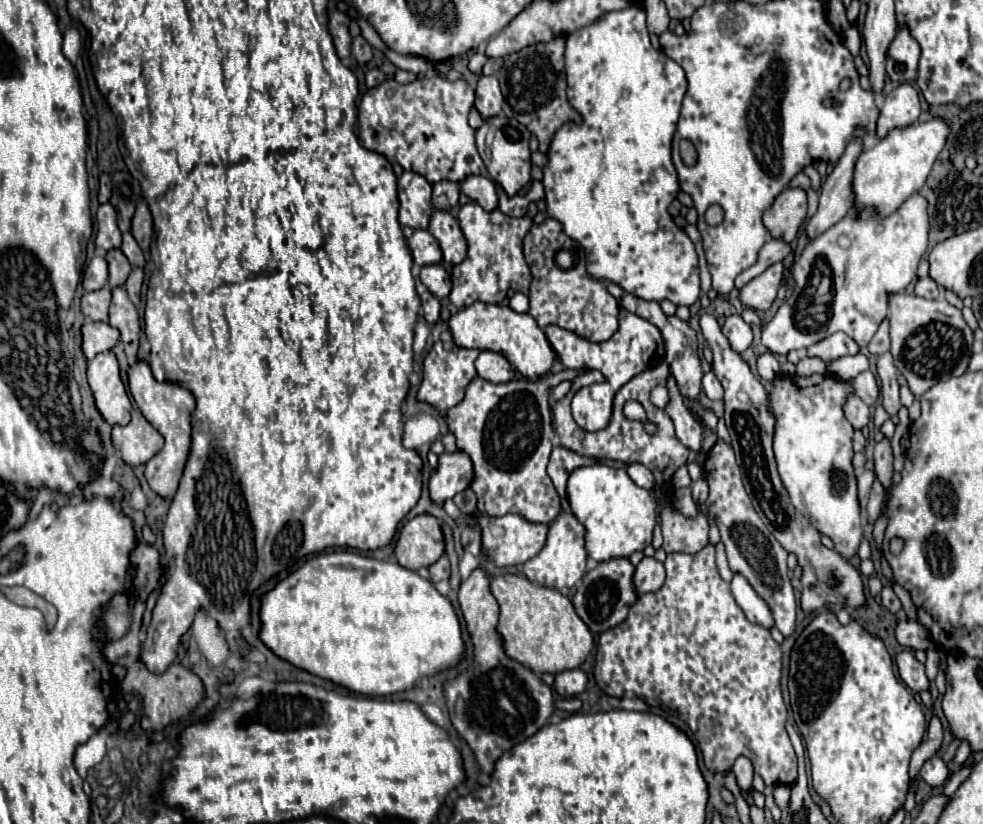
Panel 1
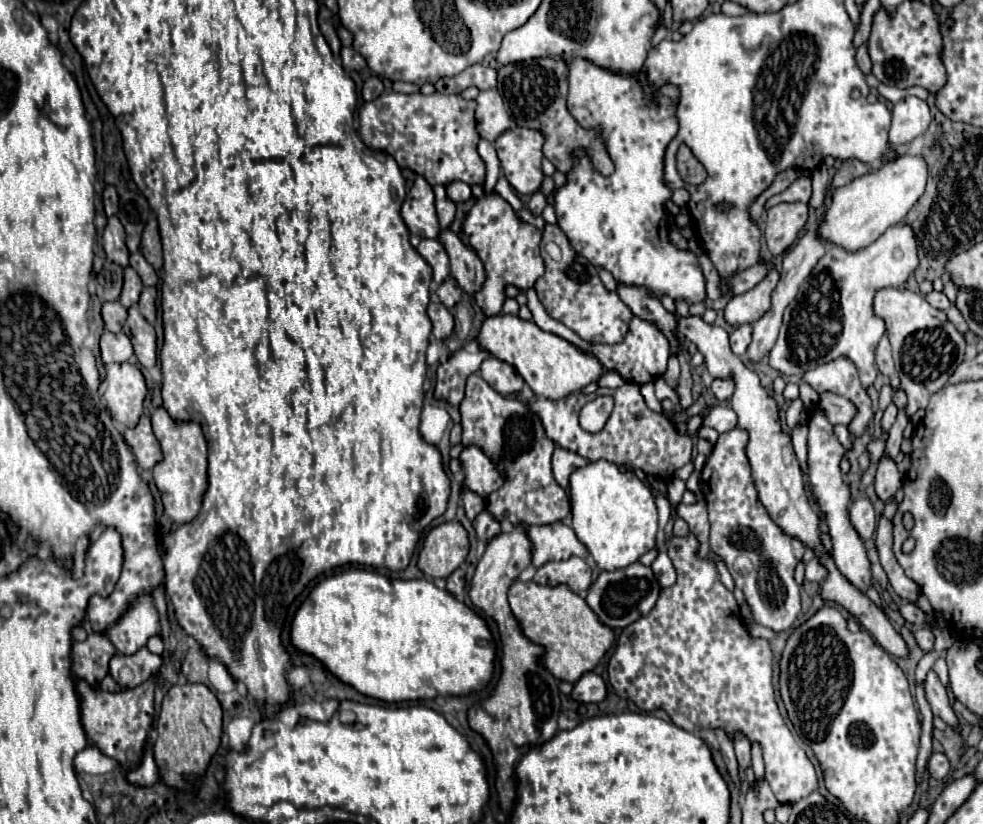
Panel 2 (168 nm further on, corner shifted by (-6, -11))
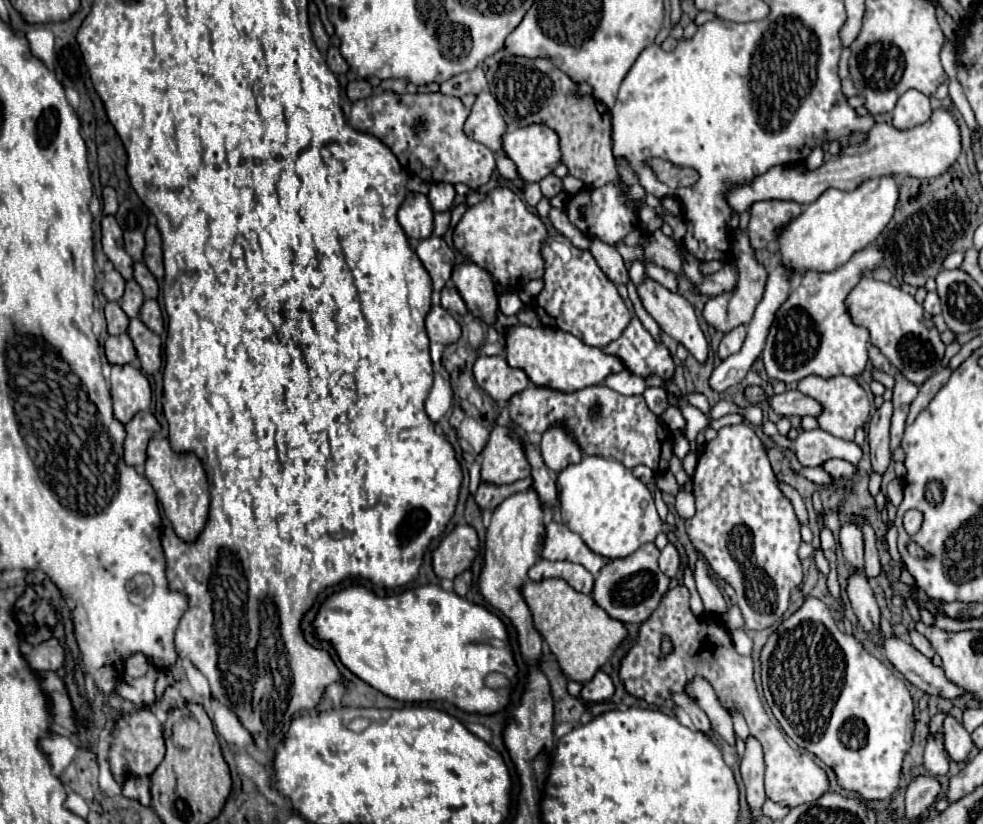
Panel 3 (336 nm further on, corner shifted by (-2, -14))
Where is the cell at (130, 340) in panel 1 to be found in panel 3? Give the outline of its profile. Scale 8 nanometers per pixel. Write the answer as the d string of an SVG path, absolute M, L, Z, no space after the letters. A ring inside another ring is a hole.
M131 319L129 323L129 337L137 349L137 357L141 361L141 369L145 373L157 373L161 369L161 339L153 331L149 331L143 321Z

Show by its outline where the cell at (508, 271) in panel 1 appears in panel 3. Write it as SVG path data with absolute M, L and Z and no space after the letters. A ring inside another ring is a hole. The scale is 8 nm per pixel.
M507 187L489 191L481 203L469 207L453 231L455 247L473 263L487 269L491 277L506 288L521 283L525 285L533 279L543 277L543 259L539 251L545 239L547 229L543 221L527 211L527 205L521 201L521 197Z

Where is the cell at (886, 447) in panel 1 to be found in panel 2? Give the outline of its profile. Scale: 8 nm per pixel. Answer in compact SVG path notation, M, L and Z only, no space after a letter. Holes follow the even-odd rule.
M899 408L897 420L895 420L895 424L891 426L891 430L889 430L889 438L887 438L887 446L885 446L885 454L887 454L887 456L895 458L895 456L899 454L901 440L903 440L903 430L905 430L907 424L909 424L907 412L905 412L905 408Z

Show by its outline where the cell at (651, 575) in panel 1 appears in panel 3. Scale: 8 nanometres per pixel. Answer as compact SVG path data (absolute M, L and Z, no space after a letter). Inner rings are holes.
M669 543L669 545L661 551L661 555L659 555L659 569L661 569L669 579L673 579L675 573L681 569L679 553L677 553L677 549L675 549L671 543Z

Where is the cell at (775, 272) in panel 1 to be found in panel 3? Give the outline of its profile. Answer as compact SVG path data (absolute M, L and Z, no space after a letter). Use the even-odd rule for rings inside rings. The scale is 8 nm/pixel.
M739 227L733 231L733 255L735 255L735 263L739 269L737 287L731 293L723 293L723 295L709 299L705 303L705 309L703 309L703 317L707 319L707 323L713 325L717 331L723 331L723 333L729 333L731 329L735 329L739 325L747 325L753 319L755 307L763 297L763 289L765 289L765 281L767 281L765 267L755 257L755 249L751 247L747 233L741 231Z

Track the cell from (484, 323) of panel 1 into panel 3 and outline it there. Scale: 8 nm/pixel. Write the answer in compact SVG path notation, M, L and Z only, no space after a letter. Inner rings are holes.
M513 325L505 329L503 341L505 341L505 359L511 367L523 369L533 385L549 387L563 393L573 393L591 385L599 385L611 373L619 373L625 369L617 357L605 355L601 349L585 345L571 333L559 329L547 329L547 327L533 329L527 325Z

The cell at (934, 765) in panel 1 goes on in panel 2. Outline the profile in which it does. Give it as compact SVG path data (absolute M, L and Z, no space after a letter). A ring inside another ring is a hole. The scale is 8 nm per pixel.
M933 752L933 756L927 762L927 770L929 770L929 774L933 778L945 778L949 774L949 770L951 770L949 758L943 752Z

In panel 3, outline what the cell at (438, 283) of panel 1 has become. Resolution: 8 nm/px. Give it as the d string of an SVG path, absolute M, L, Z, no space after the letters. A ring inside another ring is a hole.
M449 281L447 287L443 287L443 291L441 291L441 307L447 309L447 311L453 311L453 313L461 313L461 315L467 313L467 307L465 307L459 291L453 287L451 281Z

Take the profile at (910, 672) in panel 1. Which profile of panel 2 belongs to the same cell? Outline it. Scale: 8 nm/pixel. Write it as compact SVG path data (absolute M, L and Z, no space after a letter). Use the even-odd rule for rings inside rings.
M933 670L927 672L927 680L925 680L925 692L927 692L927 700L933 708L933 714L939 716L945 724L949 724L955 732L961 732L961 726L959 726L959 720L949 704L949 698L947 698L947 690L945 686L939 682L937 674Z

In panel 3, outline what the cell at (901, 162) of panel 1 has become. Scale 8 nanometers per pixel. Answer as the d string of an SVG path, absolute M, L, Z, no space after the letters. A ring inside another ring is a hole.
M893 175L863 181L853 191L827 189L817 201L807 205L803 213L781 231L781 257L787 269L795 273L805 271L833 271L841 267L853 253L871 245L893 219L899 203L899 185Z

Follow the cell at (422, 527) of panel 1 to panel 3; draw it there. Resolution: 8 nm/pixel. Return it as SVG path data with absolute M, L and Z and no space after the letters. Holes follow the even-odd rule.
M455 525L449 535L433 549L433 571L439 579L455 579L471 567L477 555L477 533L469 525Z

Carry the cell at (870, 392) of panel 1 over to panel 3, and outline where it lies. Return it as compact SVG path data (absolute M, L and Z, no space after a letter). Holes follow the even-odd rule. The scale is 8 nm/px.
M869 245L855 253L845 265L837 267L835 271L803 273L801 283L791 293L791 301L787 297L787 301L777 311L777 319L767 337L767 345L763 351L767 375L771 379L785 383L801 381L807 375L819 377L861 375L867 367L869 331L851 321L845 299L865 273L873 273L883 265L885 265L883 249L879 245Z

